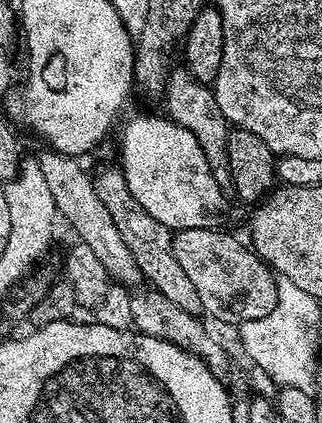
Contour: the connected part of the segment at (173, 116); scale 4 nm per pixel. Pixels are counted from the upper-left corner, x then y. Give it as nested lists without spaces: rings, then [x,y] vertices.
[[[184,68],[170,69],[163,95],[164,102],[164,113],[168,118],[175,124],[187,128],[187,132],[191,132],[195,140],[199,140],[199,148],[203,148],[203,156],[207,156],[207,164],[218,184],[223,188],[232,187],[233,181],[227,164],[227,140],[231,127],[223,112],[219,112],[212,85],[195,80],[195,76],[191,76],[191,72]]]

